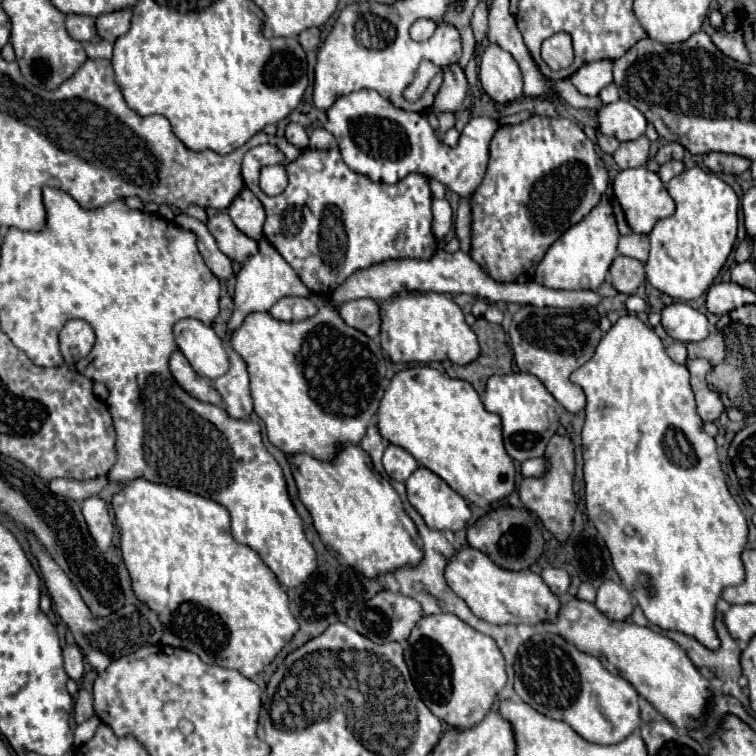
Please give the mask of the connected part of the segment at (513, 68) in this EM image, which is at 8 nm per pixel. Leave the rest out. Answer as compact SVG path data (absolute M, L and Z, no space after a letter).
M489 43L481 55L479 81L483 91L497 103L511 103L523 93L519 65L495 43Z

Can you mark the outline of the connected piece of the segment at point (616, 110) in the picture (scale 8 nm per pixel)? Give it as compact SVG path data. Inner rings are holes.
M615 101L599 109L599 131L619 141L633 141L645 135L645 115L627 101Z

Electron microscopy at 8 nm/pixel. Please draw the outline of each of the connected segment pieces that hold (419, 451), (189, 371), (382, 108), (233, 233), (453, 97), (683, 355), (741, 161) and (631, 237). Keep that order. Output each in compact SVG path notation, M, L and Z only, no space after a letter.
M427 365L409 367L391 379L377 415L383 439L407 449L469 503L485 507L513 493L515 465L503 447L501 419L485 411L471 383L449 379Z
M175 351L175 353L171 355L169 365L171 365L171 373L173 373L175 381L177 381L189 395L193 395L193 397L199 399L199 401L205 401L205 403L213 403L213 405L223 407L223 399L221 399L221 395L215 391L213 383L211 383L209 379L197 375L181 351Z
M363 89L335 101L327 111L325 129L335 135L343 161L371 181L397 183L409 173L421 173L429 179L437 179L461 197L471 197L483 181L489 163L489 143L499 129L499 121L491 117L473 117L461 131L459 143L449 147L439 141L425 113L397 109L377 91Z
M223 211L215 217L211 217L207 221L207 229L209 233L215 237L217 247L231 259L237 263L245 263L247 257L255 255L255 251L259 251L257 241L249 239L247 235L243 235L231 221L231 217Z
M451 63L451 67L443 67L443 85L441 85L431 109L437 115L443 111L455 113L457 109L461 109L465 95L467 95L465 73L459 63Z
M675 341L667 347L667 355L675 361L675 363L685 363L687 361L687 351L685 351L685 345L681 341Z
M705 153L703 163L713 173L727 173L727 175L741 175L751 165L747 157L727 155L727 153Z
M637 233L623 235L619 239L617 251L621 255L633 257L633 259L639 259L641 263L645 263L647 257L649 257L649 235L637 235Z

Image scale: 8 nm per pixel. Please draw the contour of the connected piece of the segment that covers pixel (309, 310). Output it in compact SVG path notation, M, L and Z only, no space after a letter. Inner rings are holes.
M283 297L271 307L269 315L275 321L297 323L315 315L315 303L311 303L311 299L305 299L305 297Z

